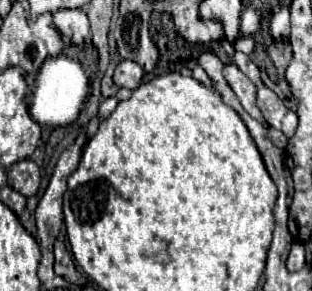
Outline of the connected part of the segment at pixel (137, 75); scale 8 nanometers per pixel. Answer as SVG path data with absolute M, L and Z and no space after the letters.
M122 61L118 67L116 67L116 73L114 73L114 83L118 87L126 87L126 89L136 89L140 83L142 83L142 77L144 77L144 69L134 63L134 61Z

